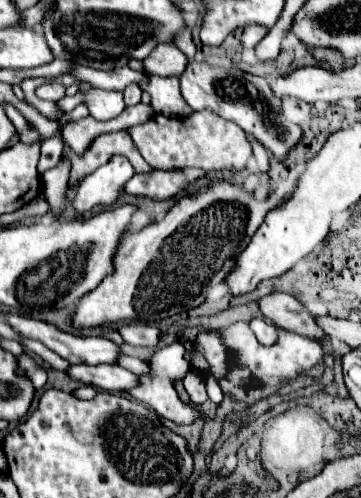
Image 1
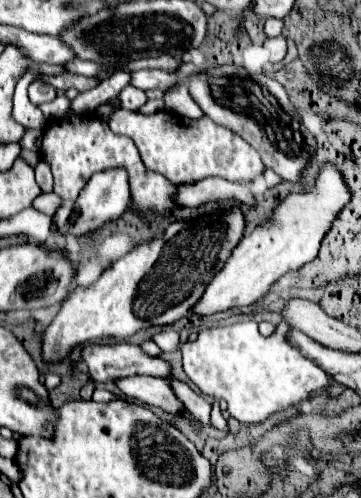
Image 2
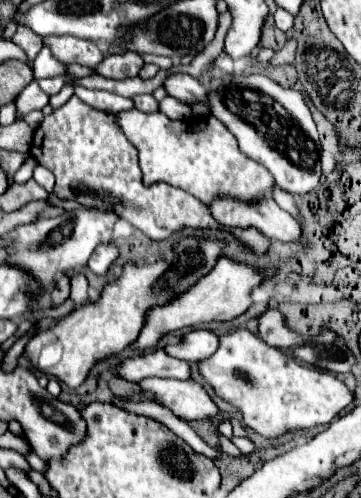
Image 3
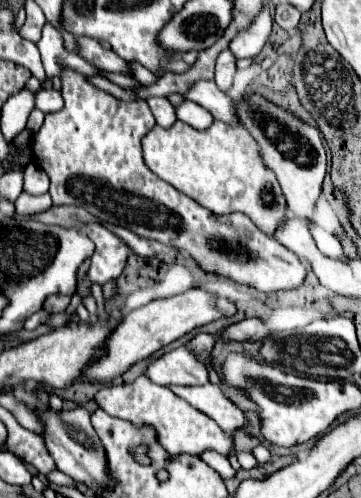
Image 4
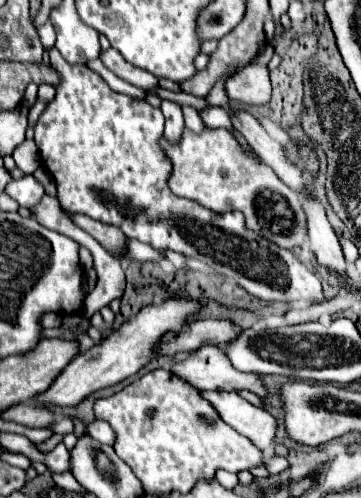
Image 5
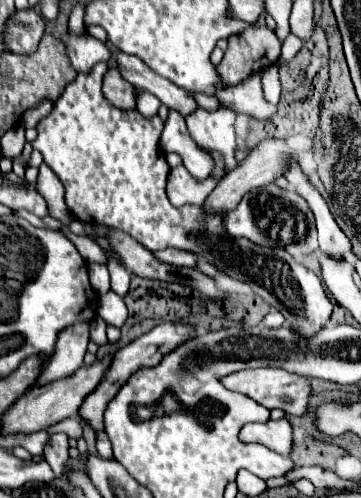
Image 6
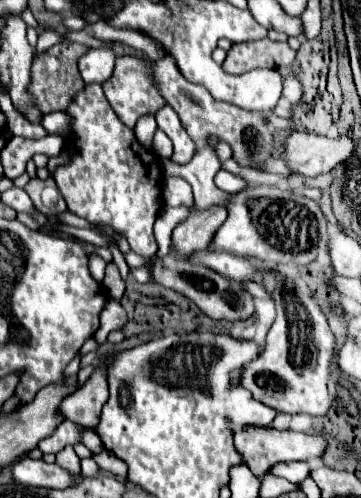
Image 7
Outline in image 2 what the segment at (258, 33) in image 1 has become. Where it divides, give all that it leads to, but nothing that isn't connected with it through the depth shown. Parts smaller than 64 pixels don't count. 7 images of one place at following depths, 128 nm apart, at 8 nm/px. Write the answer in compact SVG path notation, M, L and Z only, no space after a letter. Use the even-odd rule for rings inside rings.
M266 18L266 26L264 26L264 32L266 36L280 36L280 32L284 30L284 20L278 20L278 18Z

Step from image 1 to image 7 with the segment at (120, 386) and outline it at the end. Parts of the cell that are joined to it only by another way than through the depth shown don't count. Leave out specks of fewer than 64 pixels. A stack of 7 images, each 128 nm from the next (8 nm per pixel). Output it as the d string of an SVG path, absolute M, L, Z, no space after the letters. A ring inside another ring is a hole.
M248 428L248 430L236 432L234 448L242 456L242 462L252 470L252 474L256 478L262 478L278 462L296 462L296 460L320 458L326 452L328 442L320 434L298 434L298 432L292 432L292 430L282 432L282 430L276 430L276 428Z

